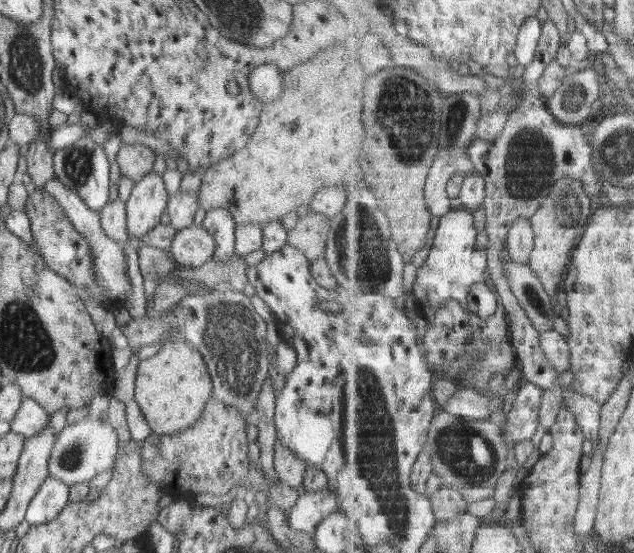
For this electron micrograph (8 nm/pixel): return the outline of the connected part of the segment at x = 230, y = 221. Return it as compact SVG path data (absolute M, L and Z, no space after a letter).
M210 209L202 222L202 226L216 241L215 261L226 262L234 253L236 221L228 209Z

